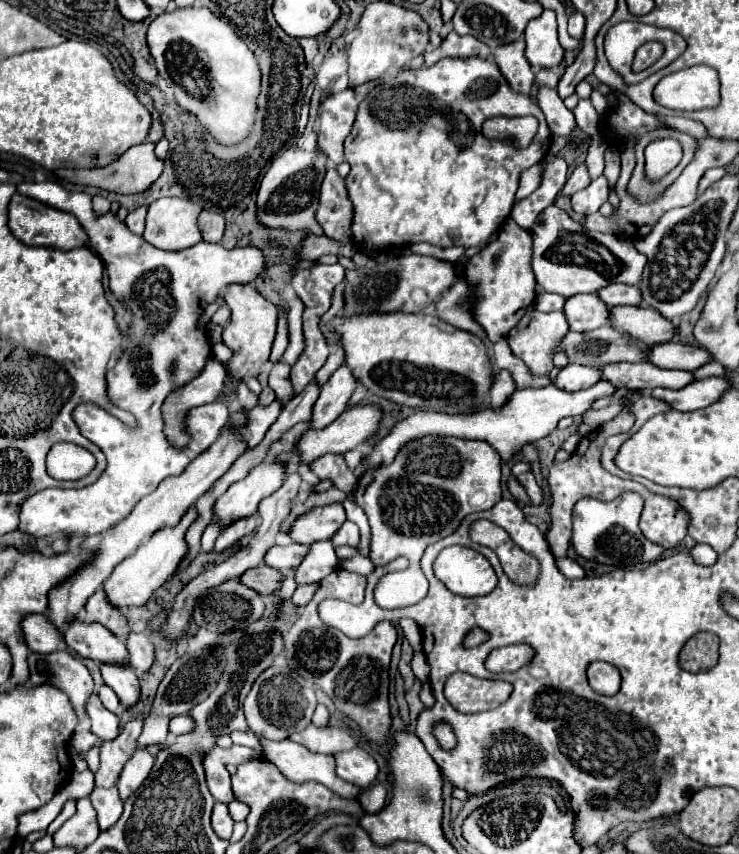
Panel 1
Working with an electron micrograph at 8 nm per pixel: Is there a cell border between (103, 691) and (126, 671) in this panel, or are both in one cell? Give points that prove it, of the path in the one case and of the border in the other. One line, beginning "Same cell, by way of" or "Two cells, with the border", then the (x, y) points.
Two cells, with the border (105, 683), (114, 692), (116, 692), (117, 697), (120, 699), (120, 704), (122, 708)

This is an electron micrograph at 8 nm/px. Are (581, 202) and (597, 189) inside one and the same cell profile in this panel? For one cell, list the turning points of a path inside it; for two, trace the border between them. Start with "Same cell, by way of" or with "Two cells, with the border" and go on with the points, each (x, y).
Same cell, by way of (591, 200)

